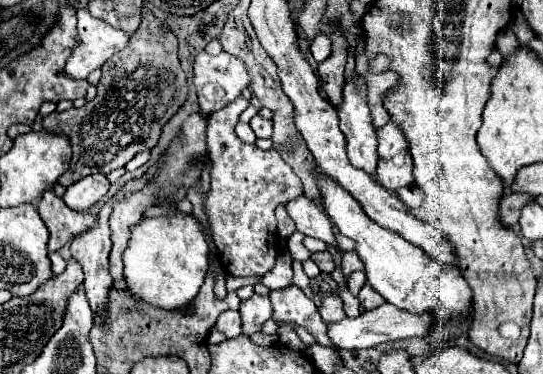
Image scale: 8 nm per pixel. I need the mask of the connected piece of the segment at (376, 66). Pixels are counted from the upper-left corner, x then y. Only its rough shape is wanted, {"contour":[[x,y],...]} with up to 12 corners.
{"contour":[[383,53],[369,63],[371,73],[391,71],[391,59]]}

